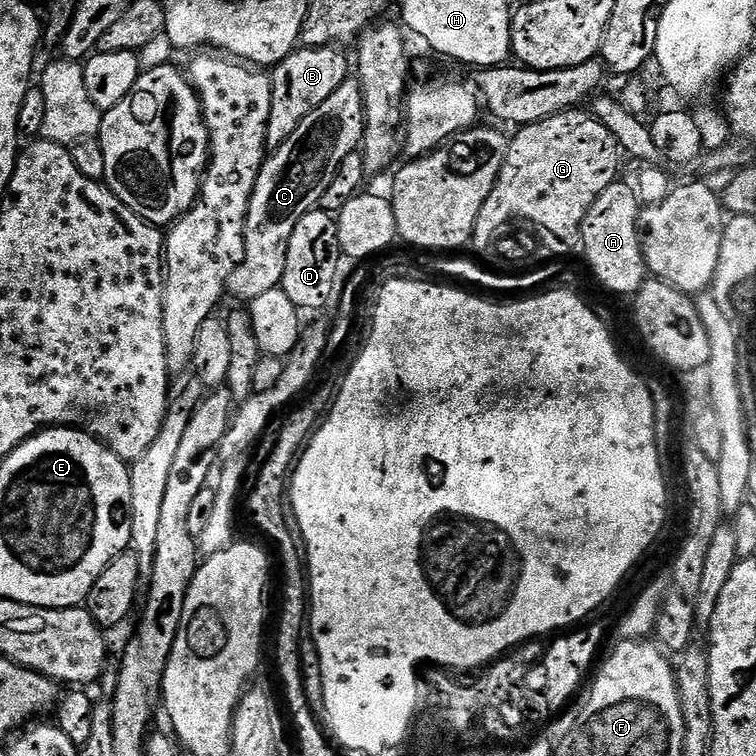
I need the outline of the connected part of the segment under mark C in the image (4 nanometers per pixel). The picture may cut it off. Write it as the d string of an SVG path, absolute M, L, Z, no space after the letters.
M349 78L342 82L342 86L338 86L338 90L334 90L334 94L330 94L330 98L326 98L326 102L322 102L322 106L310 110L310 114L302 118L298 130L294 130L294 134L290 134L290 138L286 138L286 142L282 142L282 146L275 148L265 159L248 203L248 217L244 227L244 260L228 279L229 297L251 302L258 298L258 294L266 294L266 290L281 287L290 234L294 234L294 226L302 222L304 215L319 205L322 194L329 188L330 182L334 182L334 174L338 174L338 166L346 154L357 151L363 145L364 121L364 90L360 87L359 79Z

